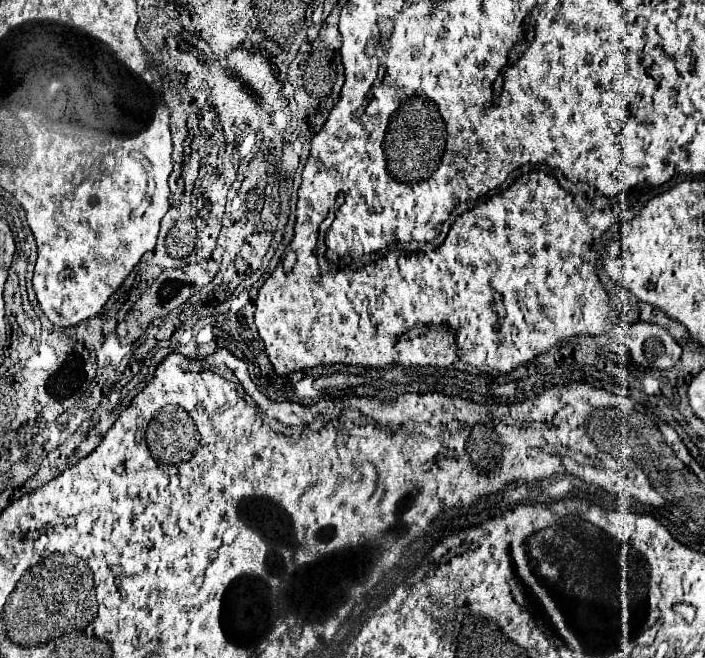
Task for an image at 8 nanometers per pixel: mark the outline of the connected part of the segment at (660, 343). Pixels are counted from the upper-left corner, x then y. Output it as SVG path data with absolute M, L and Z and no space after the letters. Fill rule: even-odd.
M654 323L631 324L625 335L617 335L630 353L631 361L653 369L671 369L681 359L681 345L667 329Z

